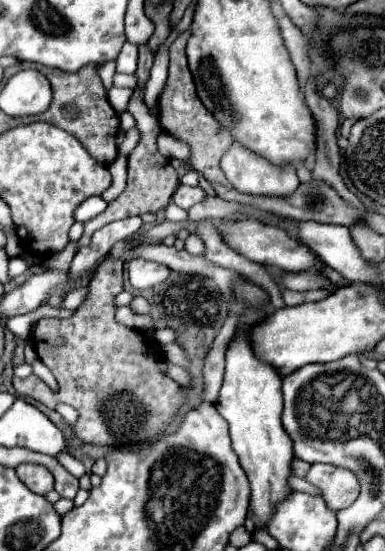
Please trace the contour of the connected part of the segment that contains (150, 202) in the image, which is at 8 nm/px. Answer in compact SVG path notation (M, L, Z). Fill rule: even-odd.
M133 93L131 101L129 101L129 113L137 119L137 129L141 133L141 139L137 143L137 147L131 151L131 155L127 157L129 159L129 177L127 177L127 187L125 191L113 201L109 203L109 207L93 217L91 221L85 223L85 231L83 231L83 237L79 239L79 245L89 245L91 241L91 235L101 229L103 225L111 223L111 221L117 221L117 219L127 219L131 215L143 215L143 213L157 213L159 209L167 207L167 203L171 201L171 195L173 191L177 189L179 185L179 175L175 175L175 169L171 167L169 159L163 157L159 151L157 151L157 135L161 133L161 127L159 127L159 121L149 113L149 109L145 107L145 103L141 101L141 97L137 93Z

